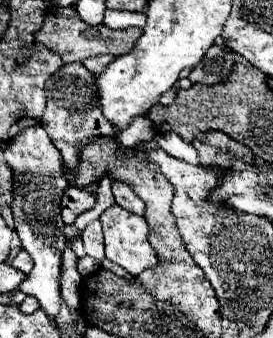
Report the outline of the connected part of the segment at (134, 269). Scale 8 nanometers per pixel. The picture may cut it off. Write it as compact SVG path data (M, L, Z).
M110 207L100 217L104 225L104 249L106 257L126 269L132 277L140 275L144 269L150 269L158 263L158 255L148 241L148 224L143 216L122 209L122 207Z

